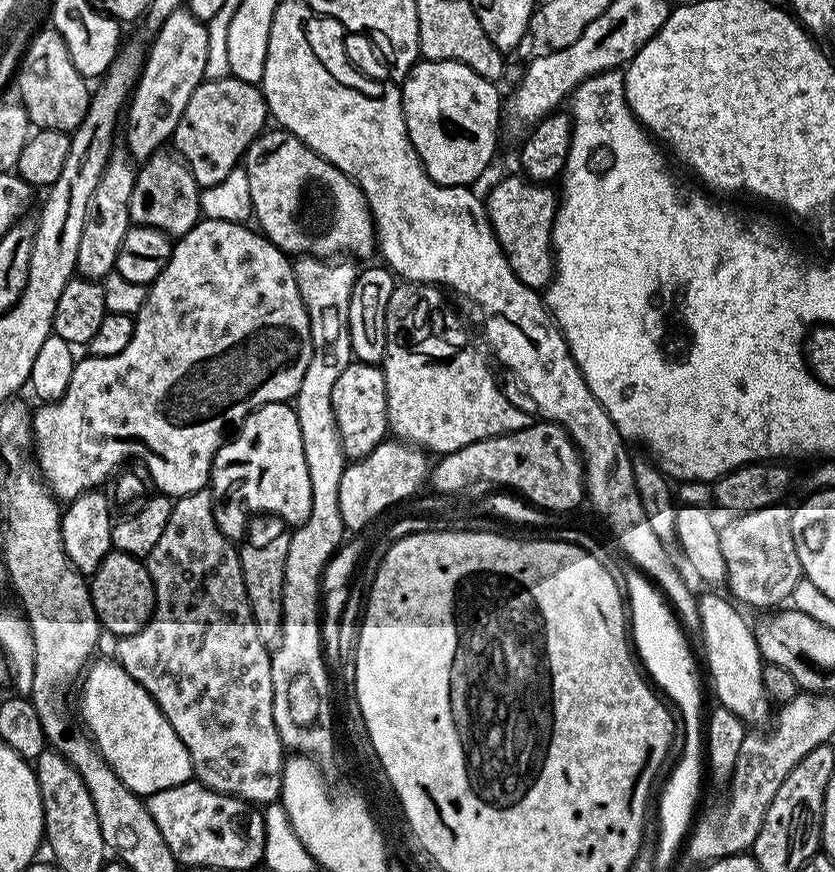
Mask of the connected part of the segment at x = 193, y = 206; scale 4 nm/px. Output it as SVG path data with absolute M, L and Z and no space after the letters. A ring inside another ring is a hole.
M161 150L154 153L150 159L139 165L134 182L134 190L130 194L130 218L132 224L141 228L157 228L170 238L179 238L191 230L202 219L200 210L200 190L194 174L190 174L187 164L172 150Z

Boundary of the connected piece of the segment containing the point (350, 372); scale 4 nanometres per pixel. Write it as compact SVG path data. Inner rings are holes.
M353 362L342 370L334 382L334 418L342 438L342 450L349 461L364 460L389 435L388 407L386 406L386 378L383 367Z

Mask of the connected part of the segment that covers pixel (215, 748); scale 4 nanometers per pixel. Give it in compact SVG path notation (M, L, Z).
M208 488L198 490L194 494L186 494L185 496L175 497L172 509L170 510L170 519L166 521L166 530L162 530L162 538L158 538L158 543L154 546L154 550L150 550L150 554L146 557L148 565L148 573L152 579L154 586L154 594L156 595L156 608L152 611L152 617L146 622L146 626L142 630L135 632L133 636L119 637L117 642L117 652L114 657L116 663L121 664L126 670L126 674L130 674L130 678L134 678L134 682L138 682L138 686L142 686L142 690L146 690L146 694L150 694L150 698L154 698L154 702L158 706L158 710L162 710L162 714L166 718L166 722L170 722L170 726L174 726L174 730L178 734L178 738L182 738L182 746L186 746L186 750L190 754L193 765L196 769L194 772L195 779L204 784L210 790L222 792L226 796L236 796L239 800L246 800L253 806L267 806L273 802L279 801L280 783L284 777L284 761L286 759L286 749L284 743L280 741L278 734L278 726L274 726L274 686L272 685L272 652L269 645L262 642L262 638L258 638L258 626L254 622L254 614L250 610L250 602L246 594L246 586L242 578L242 566L240 565L240 554L237 545L228 537L222 534L222 530L218 530L218 522L214 522L214 510L212 509L212 493Z

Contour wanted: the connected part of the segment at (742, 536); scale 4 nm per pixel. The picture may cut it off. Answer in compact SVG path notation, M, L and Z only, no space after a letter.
M772 505L739 513L728 520L720 527L719 541L726 563L729 595L739 603L767 610L785 603L803 577L803 560L798 556L791 507Z

